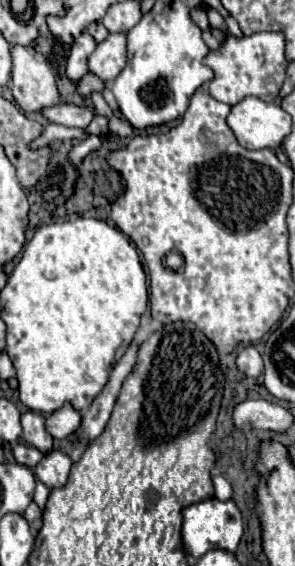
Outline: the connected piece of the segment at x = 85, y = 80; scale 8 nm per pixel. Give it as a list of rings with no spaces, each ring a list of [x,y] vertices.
[[[92,72],[84,74],[78,82],[72,82],[72,84],[74,84],[78,96],[82,96],[82,98],[90,98],[94,92],[102,92],[102,90],[106,88],[104,80],[100,80],[100,78],[98,78],[96,74],[92,74]]]

